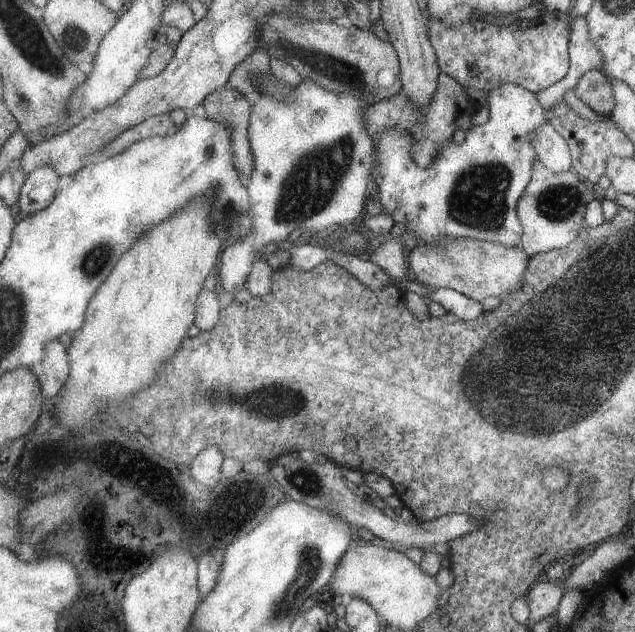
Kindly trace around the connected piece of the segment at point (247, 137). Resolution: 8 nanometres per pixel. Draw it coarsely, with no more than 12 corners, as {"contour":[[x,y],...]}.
{"contour":[[239,90],[205,100],[207,118],[233,132],[235,168],[247,184],[257,168],[253,106]]}

